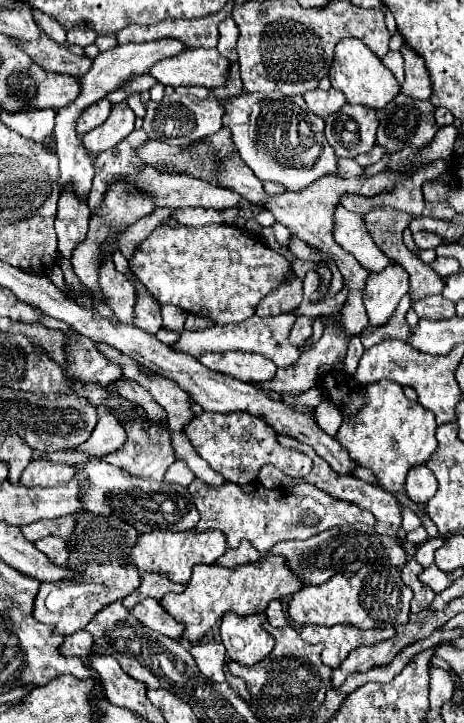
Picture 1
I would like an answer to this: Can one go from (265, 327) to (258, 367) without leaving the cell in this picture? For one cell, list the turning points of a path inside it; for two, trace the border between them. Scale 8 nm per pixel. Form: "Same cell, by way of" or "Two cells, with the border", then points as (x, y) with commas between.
Two cells, with the border (198, 359), (200, 355), (207, 352), (240, 350), (262, 354), (264, 357), (270, 358), (278, 368)

